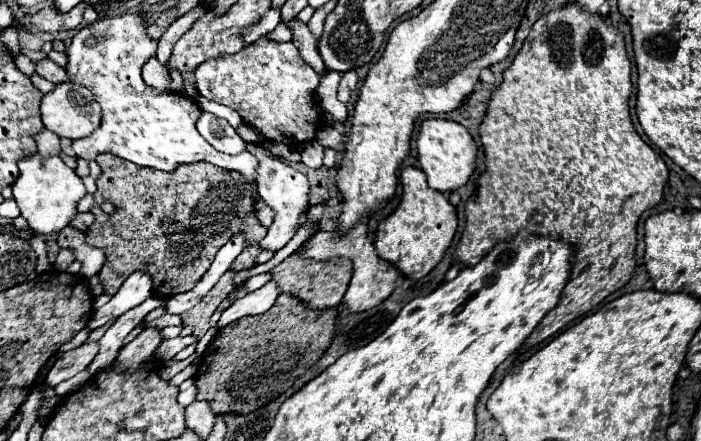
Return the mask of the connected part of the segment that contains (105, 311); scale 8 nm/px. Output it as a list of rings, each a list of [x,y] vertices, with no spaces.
[[[134,272],[130,274],[124,284],[120,286],[120,290],[110,298],[108,304],[104,304],[102,308],[94,310],[88,328],[94,330],[118,316],[122,316],[124,312],[140,306],[148,296],[152,294],[152,280],[146,272]]]

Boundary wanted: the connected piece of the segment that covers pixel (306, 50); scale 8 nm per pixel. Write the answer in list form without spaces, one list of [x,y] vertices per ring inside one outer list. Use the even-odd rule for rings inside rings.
[[[296,18],[284,22],[290,30],[292,30],[292,42],[296,44],[296,48],[300,50],[300,54],[304,56],[304,60],[318,72],[318,74],[324,74],[324,62],[320,60],[320,54],[318,54],[318,48],[316,48],[316,40],[314,36],[310,34],[308,26]]]

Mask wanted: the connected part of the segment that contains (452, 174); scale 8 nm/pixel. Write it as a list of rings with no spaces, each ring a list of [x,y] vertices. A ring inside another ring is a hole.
[[[426,118],[420,124],[418,138],[416,138],[416,148],[418,148],[418,166],[428,178],[428,186],[438,190],[438,192],[452,192],[460,186],[464,186],[474,172],[474,160],[476,160],[476,144],[468,130],[460,126],[454,120],[444,120],[444,118]]]

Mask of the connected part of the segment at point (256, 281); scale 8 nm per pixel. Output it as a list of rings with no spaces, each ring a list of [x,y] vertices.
[[[269,272],[254,275],[252,277],[250,277],[244,283],[245,290],[247,292],[252,292],[254,290],[257,290],[258,288],[261,288],[264,284],[267,283],[267,277],[268,277],[268,281],[270,281],[271,280],[271,274]]]

